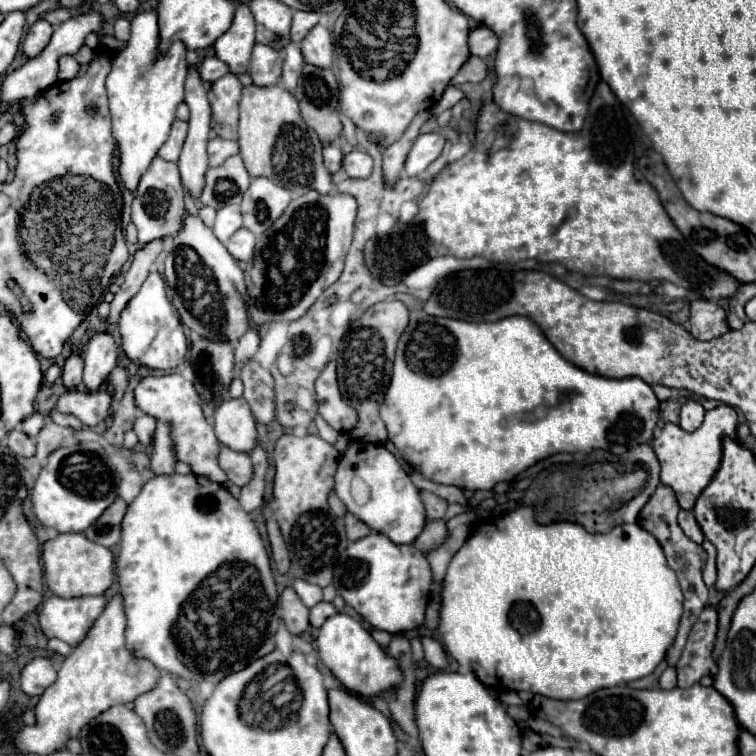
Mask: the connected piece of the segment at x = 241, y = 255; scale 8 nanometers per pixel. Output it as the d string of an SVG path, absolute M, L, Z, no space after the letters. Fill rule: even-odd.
M238 229L228 243L222 243L236 261L252 261L256 237L248 229Z

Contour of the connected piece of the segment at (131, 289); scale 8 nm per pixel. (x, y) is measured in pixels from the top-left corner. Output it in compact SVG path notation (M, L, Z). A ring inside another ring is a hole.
M158 239L158 241L148 243L140 251L136 251L134 261L132 261L128 273L126 273L126 279L124 279L120 291L114 295L114 301L110 303L110 313L106 317L106 323L118 323L120 313L124 311L124 307L128 305L128 301L140 291L140 285L146 281L152 263L156 261L158 253L162 251L162 245L164 245L164 241Z

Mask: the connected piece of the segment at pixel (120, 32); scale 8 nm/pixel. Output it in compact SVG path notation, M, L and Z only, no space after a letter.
M124 17L116 19L116 23L114 23L114 37L122 39L122 41L128 41L128 37L130 37L130 21L128 19L124 19Z

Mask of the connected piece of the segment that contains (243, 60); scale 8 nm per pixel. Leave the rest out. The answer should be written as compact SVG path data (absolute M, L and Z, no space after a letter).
M238 5L232 27L214 43L216 57L230 67L230 73L242 75L248 71L250 53L254 47L254 17L248 5Z

